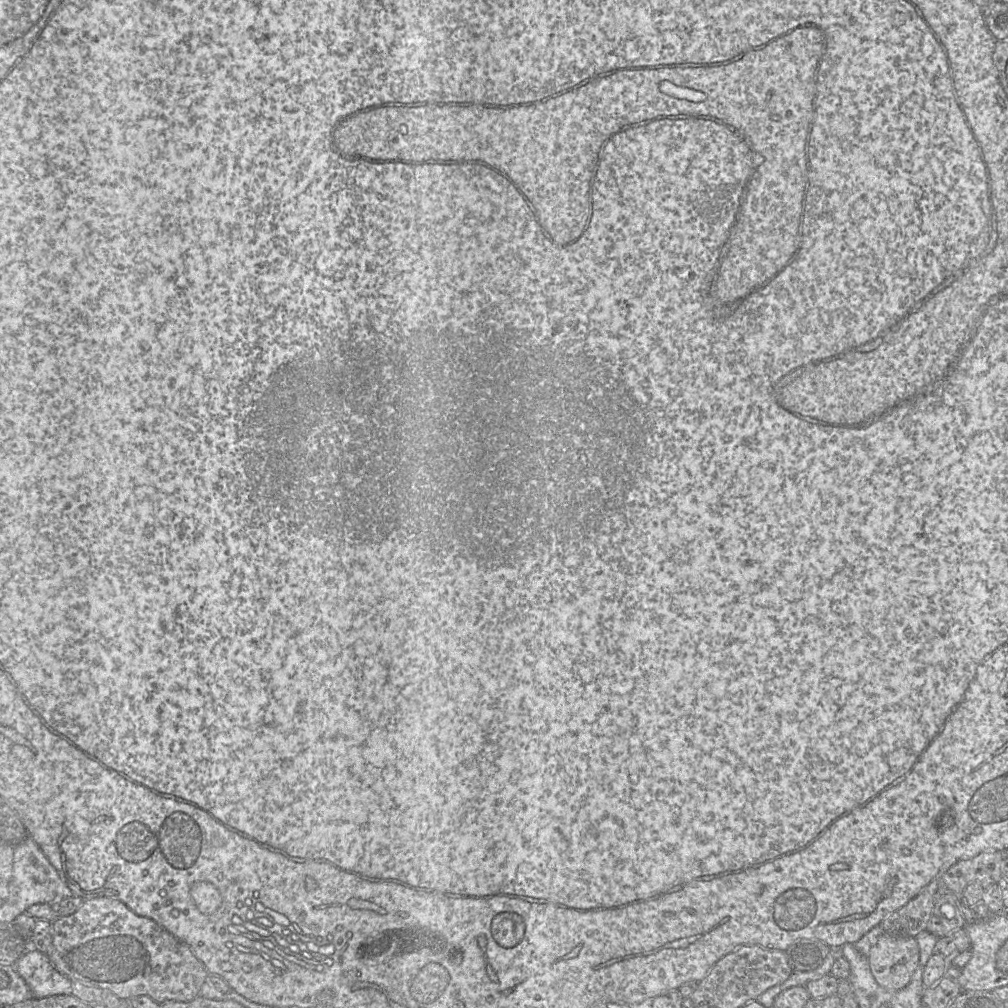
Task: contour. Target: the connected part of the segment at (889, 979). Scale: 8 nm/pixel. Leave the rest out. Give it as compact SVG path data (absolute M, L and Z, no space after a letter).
M880 925L872 928L853 946L867 957L870 971L876 982L889 991L900 990L908 985L919 962L919 947L915 938L885 934Z

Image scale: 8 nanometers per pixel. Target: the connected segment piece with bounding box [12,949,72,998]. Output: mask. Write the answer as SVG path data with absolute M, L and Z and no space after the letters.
M31 949L12 966L25 980L33 997L71 994L71 980L54 968L47 954Z

